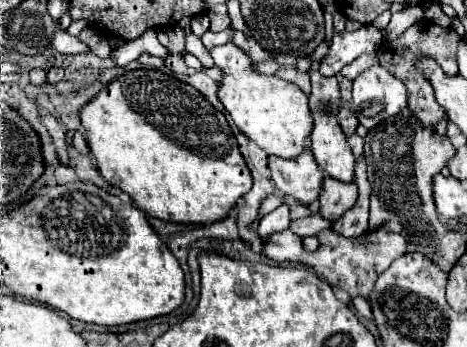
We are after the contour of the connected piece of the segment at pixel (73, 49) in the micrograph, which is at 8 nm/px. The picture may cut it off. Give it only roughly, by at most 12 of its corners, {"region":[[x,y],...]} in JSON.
{"region":[[67,31],[56,32],[52,47],[63,54],[89,51],[77,37]]}

